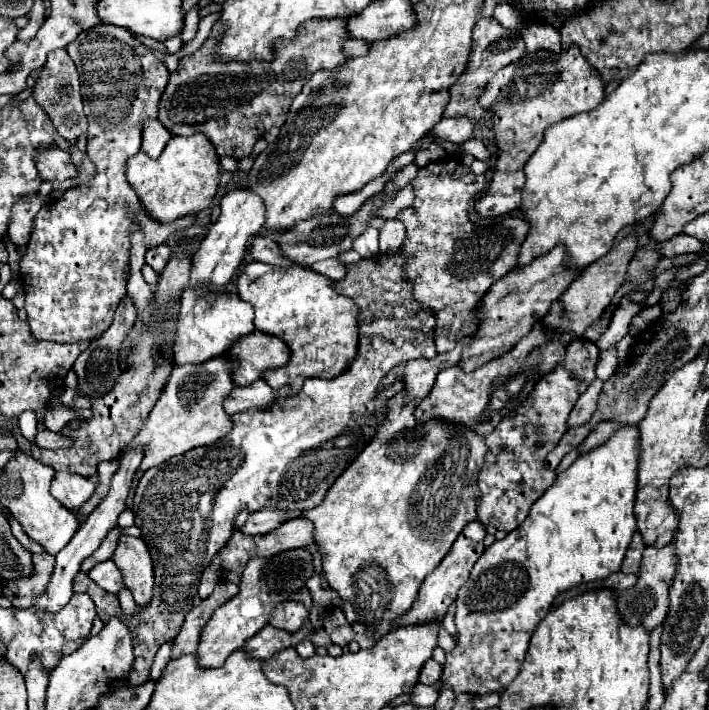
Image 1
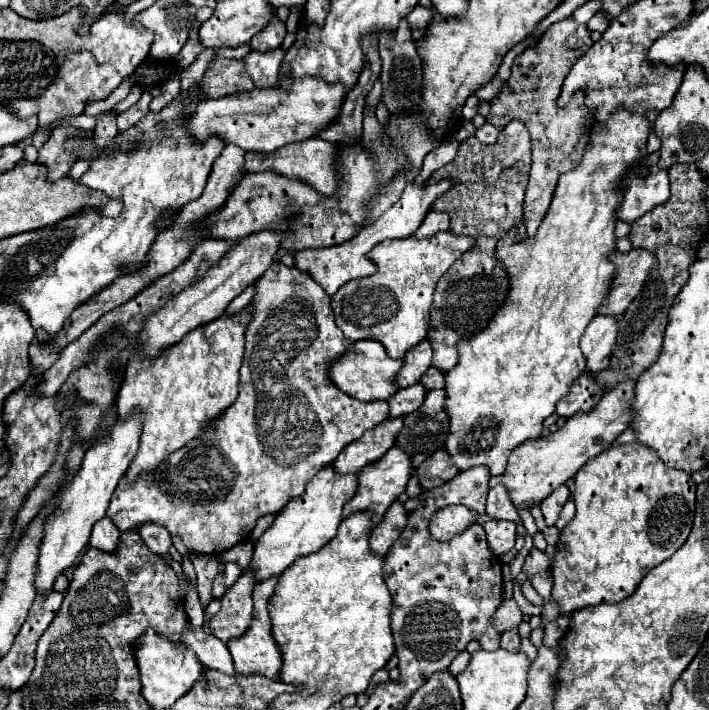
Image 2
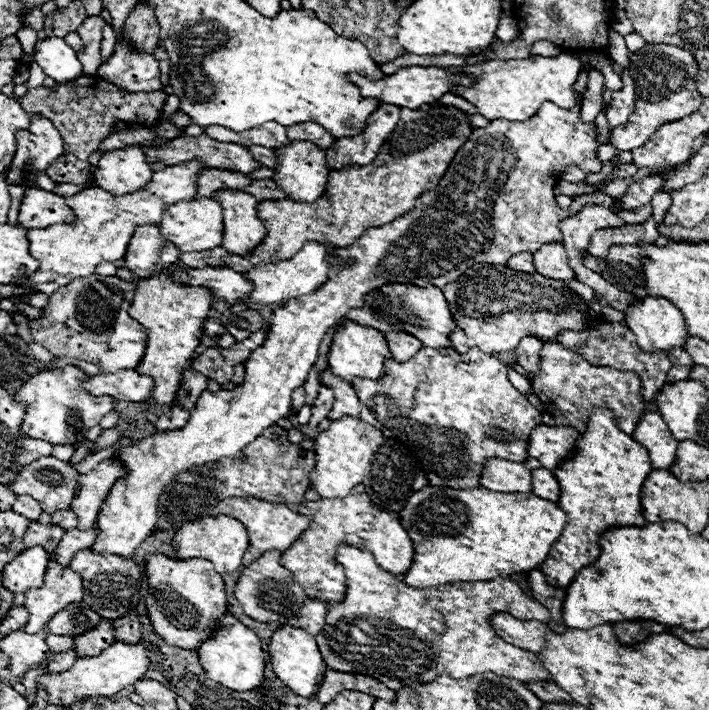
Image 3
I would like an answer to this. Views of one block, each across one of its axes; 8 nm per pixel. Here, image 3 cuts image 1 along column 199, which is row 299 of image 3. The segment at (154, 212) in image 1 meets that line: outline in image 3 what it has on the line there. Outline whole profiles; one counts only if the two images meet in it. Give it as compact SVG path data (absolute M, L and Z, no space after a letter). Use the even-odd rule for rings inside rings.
M168 270L138 280L136 296L130 306L130 316L146 328L148 340L146 354L136 370L140 374L152 376L152 402L168 404L174 400L180 386L180 374L184 374L184 370L188 368L186 362L192 358L196 346L200 344L198 336L202 332L202 322L210 310L210 304L212 292L208 292L208 288L188 288L186 284L176 284Z

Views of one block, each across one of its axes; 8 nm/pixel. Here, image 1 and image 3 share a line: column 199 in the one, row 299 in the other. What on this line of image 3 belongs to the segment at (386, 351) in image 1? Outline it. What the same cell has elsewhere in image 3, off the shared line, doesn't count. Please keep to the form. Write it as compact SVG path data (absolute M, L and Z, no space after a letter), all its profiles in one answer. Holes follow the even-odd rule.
M476 264L466 274L462 274L460 280L446 284L442 292L450 304L450 312L456 322L456 330L450 334L450 340L456 352L460 354L466 354L472 346L478 346L486 354L510 352L518 348L524 336L536 336L538 340L552 342L562 330L584 330L594 320L586 312L588 304L578 294L574 294L566 286L566 282L544 280L544 276L540 276L538 272L532 272L532 274L516 272L516 270L510 270L508 266L498 266L498 264Z

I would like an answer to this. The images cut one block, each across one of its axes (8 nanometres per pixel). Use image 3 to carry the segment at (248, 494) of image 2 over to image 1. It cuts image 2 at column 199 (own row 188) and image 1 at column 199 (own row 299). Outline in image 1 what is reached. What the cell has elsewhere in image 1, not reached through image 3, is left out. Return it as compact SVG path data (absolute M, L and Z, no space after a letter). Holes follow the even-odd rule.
M194 292L182 294L180 310L176 318L176 340L174 340L174 364L202 364L214 356L226 354L232 344L250 334L254 330L254 310L250 304L240 300L238 294L224 292L222 296L214 296L210 304L194 296Z

